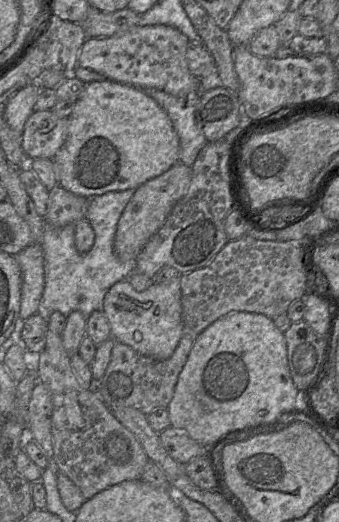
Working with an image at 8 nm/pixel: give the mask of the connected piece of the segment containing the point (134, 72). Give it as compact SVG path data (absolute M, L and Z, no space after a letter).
M135 26L110 37L87 38L79 51L77 66L92 69L106 79L126 85L156 88L174 96L186 96L190 92L201 91L200 79L194 76L188 68L186 60L188 43L188 37L171 26Z

